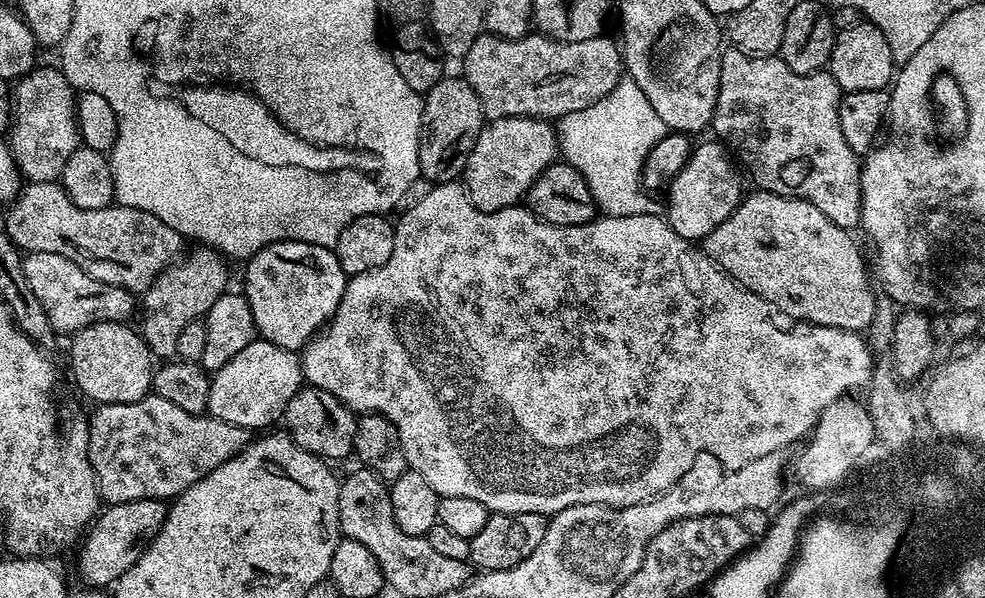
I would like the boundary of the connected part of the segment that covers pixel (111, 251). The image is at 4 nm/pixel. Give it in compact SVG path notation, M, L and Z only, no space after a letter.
M56 182L29 183L9 208L3 219L21 253L62 254L62 258L70 258L86 270L90 278L133 294L145 293L182 252L182 238L154 214L119 206L82 210L82 206L70 202L66 190Z

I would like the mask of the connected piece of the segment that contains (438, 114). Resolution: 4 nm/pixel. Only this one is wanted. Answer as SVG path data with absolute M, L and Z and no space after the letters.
M445 75L422 100L418 162L420 176L432 180L428 182L433 185L450 184L463 177L470 150L474 150L474 142L478 142L478 134L486 123L484 107L478 94L467 80L456 76Z

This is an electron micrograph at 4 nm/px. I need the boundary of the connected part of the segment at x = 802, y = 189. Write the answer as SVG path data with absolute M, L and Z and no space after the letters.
M732 46L720 57L718 102L710 128L721 136L717 137L727 145L731 155L748 167L757 189L810 202L818 206L834 226L856 230L860 228L862 214L862 160L854 150L850 150L846 137L842 135L842 126L838 122L841 95L842 89L827 70L811 72L809 76L794 74L779 55L752 56Z

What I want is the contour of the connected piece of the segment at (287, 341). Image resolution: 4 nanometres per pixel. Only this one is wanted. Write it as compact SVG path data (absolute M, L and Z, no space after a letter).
M280 240L258 250L246 267L242 294L250 302L259 339L294 353L336 315L349 282L333 249L297 240Z

